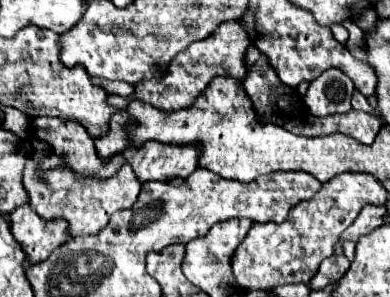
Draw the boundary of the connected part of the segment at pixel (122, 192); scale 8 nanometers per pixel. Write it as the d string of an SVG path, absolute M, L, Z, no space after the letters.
M36 140L34 144L30 144L30 148L34 150L28 158L30 158L30 166L26 168L24 174L24 188L30 194L30 206L36 210L36 214L48 222L52 220L66 220L68 228L70 228L70 236L84 236L84 234L98 234L110 220L110 216L118 210L130 208L138 194L142 184L136 180L136 174L132 172L132 168L128 164L124 164L120 168L120 172L108 180L98 180L98 178L78 178L76 174L72 174L70 170L50 170L44 174L42 182L40 178L36 178L36 166L38 162L44 160L44 156L48 154L48 150L42 150L42 144Z

